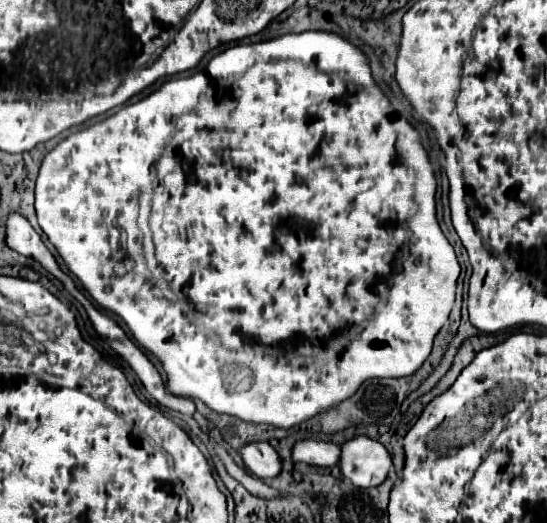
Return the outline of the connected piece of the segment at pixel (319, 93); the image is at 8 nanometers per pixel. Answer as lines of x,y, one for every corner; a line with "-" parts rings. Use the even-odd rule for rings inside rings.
302,31
302,33
288,33
288,35
282,35
282,37
274,37
274,39
262,41
262,43
236,44
230,47
230,49
226,49
224,53
212,57
208,61
208,65
200,73
196,73
192,77
186,77
186,79
164,81
160,85
160,89
156,89
154,93
150,93
142,101
126,105
118,113
110,115
108,119
98,121
98,123
94,123
94,125
78,131
78,133
72,133
68,139
64,139
60,145
56,145
44,157
44,161
40,165
40,173
38,173
36,179
36,217
38,217
38,225
48,235
50,243
58,249
60,257
64,259
64,263
68,265
68,269
80,279
80,283
86,287
86,291
104,309
108,309
108,311
116,313
118,317
122,317
124,323
128,325
128,329
132,331
134,339
144,349
148,349
162,363
162,369
168,375
168,387
170,387
170,391
174,395
196,397
196,399
204,401
212,411
238,417
238,419
242,419
246,423
272,425
272,427
278,427
278,429
290,429
290,427
300,425
302,422
316,417
318,413
326,413
326,409
334,409
342,401
350,399
366,379
372,379
372,377
394,377
394,379
408,377
414,371
418,371
422,367
422,363
428,359
428,355
432,351
432,341
434,341
436,333
442,329
442,325
446,323
446,319
450,315
450,309
454,305
456,279
460,275
460,265
458,265
456,253
454,253
452,245
448,243
448,239
444,237
444,233
442,233
442,229
438,225
438,219
436,219
436,199
434,199
434,195
436,195
434,169
432,169
432,163
430,163
430,157
428,157
426,149
420,145
420,135
408,123
408,119
404,119
402,115
398,115
394,111
394,107
390,105
388,97
376,85
376,81
372,77
372,71
370,71
370,65
368,65
368,57
358,47
354,47
352,43
348,43
346,39
342,39
336,33
328,33
328,31
-
264,231
268,231
268,235
270,235
268,239
264,239

